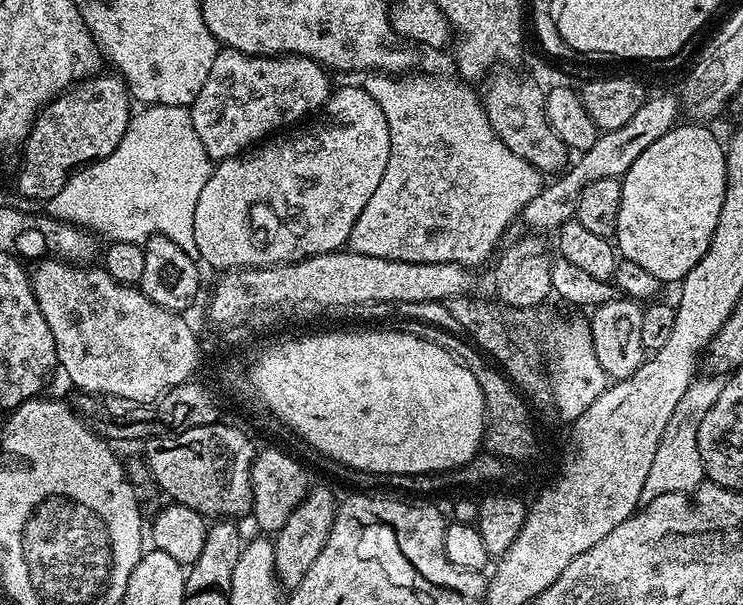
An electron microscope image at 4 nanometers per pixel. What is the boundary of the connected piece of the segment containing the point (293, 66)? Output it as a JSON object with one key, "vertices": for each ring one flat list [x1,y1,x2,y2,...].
{"vertices":[[233,48,220,50,206,77,206,84,190,107,194,130,198,138,202,138,206,154,213,162,238,156,265,138,299,125,303,116,311,112,319,113,328,103,330,95,327,75,329,73,321,65,305,56,247,56,244,52,235,52]]}

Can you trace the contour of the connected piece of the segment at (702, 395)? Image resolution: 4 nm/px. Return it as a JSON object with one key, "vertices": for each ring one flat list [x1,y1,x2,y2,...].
{"vertices":[[723,375,703,376,692,381,682,402,678,402,670,422,666,422,666,430,658,442,654,462,650,462,650,474,646,474,646,486,642,486,641,505,654,502,654,498,658,498,662,494,693,492,705,483,704,463,702,454,698,450,698,426,702,422,706,410,710,410,710,406,714,402,718,402,718,394,722,394,725,377]]}

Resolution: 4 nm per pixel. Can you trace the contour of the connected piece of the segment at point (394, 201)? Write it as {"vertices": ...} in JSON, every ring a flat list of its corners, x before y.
{"vertices":[[374,72,363,77,362,86,382,106,382,114,386,114,390,126,390,158,378,190,370,194,366,210,358,214,354,230,350,230,347,247,370,258,398,262,480,264,497,251,500,236,502,240,513,223,511,220,515,221,544,187,545,177,498,138,481,97,477,93,475,96,467,83,456,78,443,80,440,76,416,75]]}

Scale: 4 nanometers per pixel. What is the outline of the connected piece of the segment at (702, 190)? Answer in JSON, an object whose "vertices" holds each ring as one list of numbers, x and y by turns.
{"vertices":[[688,122,692,124,677,123,676,127,670,129,666,134,662,134,662,138,658,138,658,142,653,142,651,146,646,146,646,150,642,150,642,154,638,154,634,166,630,166,628,173,620,180,622,186,622,202,618,206,618,226,614,237,615,247,618,249,619,255,630,262,638,262,638,266,643,266,645,270,650,270,650,274,654,274,654,278,658,278,661,282,668,280,683,281,684,275,696,265,702,258,702,254,706,254,706,250,710,246,710,238,714,234,714,226,718,226,718,213,722,210,722,198,726,190,726,158,724,157,725,145,719,140,714,133,708,128,703,128,703,123]]}

